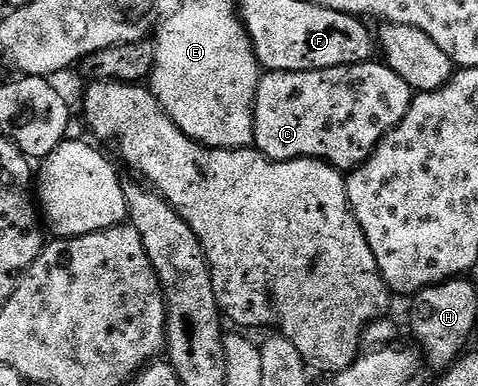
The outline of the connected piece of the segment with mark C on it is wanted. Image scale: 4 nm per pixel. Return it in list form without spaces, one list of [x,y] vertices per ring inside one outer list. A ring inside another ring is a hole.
[[[371,61],[369,63],[357,63],[347,67],[333,67],[332,69],[316,69],[315,71],[268,71],[259,78],[258,88],[256,89],[256,101],[254,102],[254,147],[264,157],[280,161],[289,159],[323,159],[343,173],[349,173],[354,168],[368,161],[368,157],[380,145],[380,141],[400,121],[404,121],[404,113],[408,113],[412,92],[409,85],[404,81],[404,77],[397,75],[391,67],[386,66],[382,61]]]

